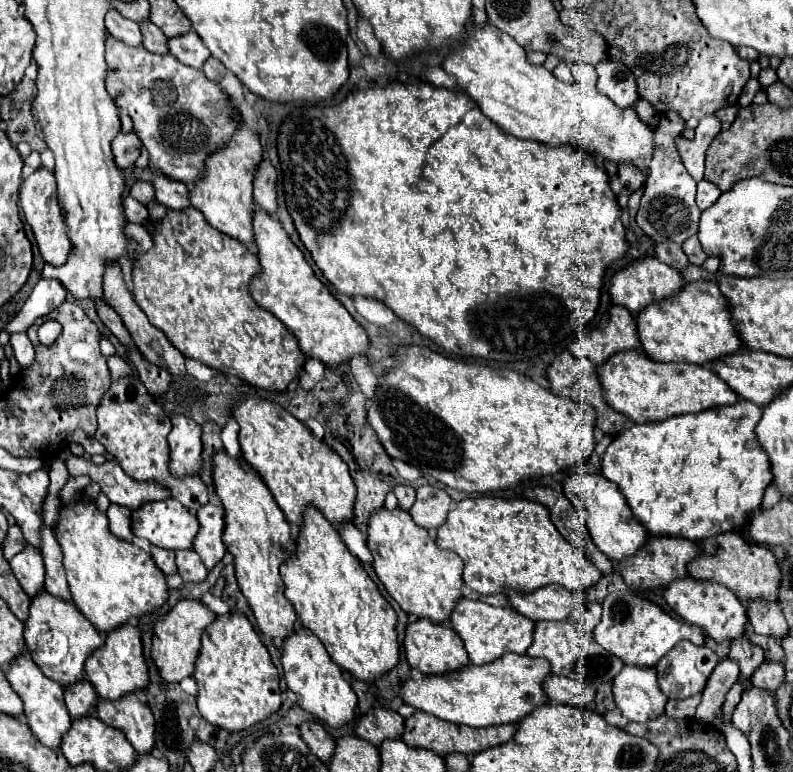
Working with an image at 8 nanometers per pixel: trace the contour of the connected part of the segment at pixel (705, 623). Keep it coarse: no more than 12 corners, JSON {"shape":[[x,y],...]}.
{"shape":[[696,578],[664,588],[666,602],[718,644],[746,634],[746,606]]}

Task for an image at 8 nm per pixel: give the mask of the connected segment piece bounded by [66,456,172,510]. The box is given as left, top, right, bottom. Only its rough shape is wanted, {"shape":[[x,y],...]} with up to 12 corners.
{"shape":[[70,456],[70,476],[88,476],[110,502],[136,510],[172,498],[154,480],[130,478],[114,458],[96,466]]}

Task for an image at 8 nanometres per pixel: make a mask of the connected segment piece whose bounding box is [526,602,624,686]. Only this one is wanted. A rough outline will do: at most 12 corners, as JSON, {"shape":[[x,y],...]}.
{"shape":[[602,606],[538,622],[528,656],[598,686],[624,662],[594,642]]}

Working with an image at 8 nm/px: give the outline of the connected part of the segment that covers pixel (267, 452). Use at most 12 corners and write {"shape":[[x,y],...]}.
{"shape":[[240,400],[242,458],[288,522],[354,522],[348,466],[282,406]]}

